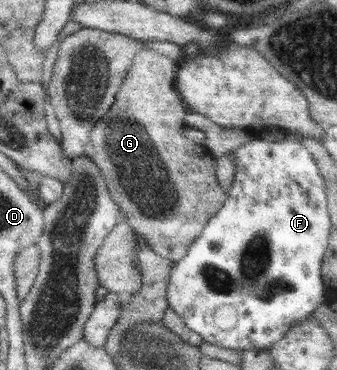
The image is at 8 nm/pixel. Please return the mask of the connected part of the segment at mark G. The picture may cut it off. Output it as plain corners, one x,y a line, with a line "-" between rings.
146,47
138,51
125,71
112,109
102,115
90,130
94,146
92,162
100,168
111,200
125,216
128,224
146,240
146,244
172,263
182,260
189,246
200,236
205,224
224,205
227,192
216,178
214,155
206,145
190,141
185,136
189,126
184,116
190,112
175,88
178,64
162,53

